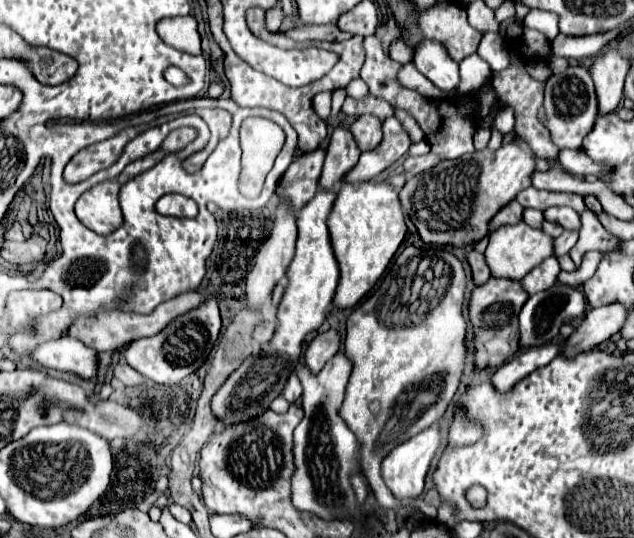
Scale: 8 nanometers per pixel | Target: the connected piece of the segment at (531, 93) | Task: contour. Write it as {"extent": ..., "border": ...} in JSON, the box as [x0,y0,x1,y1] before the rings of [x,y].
{"extent":[489,63,559,161],"border":[[[511,63],[507,69],[493,73],[491,79],[489,79],[489,85],[493,87],[493,91],[495,91],[495,95],[497,95],[499,107],[511,107],[511,109],[515,111],[515,133],[517,133],[517,137],[521,137],[521,139],[531,147],[531,151],[535,151],[537,157],[543,157],[543,159],[547,159],[547,161],[557,159],[559,149],[553,145],[553,141],[551,141],[551,137],[549,137],[549,131],[543,127],[543,123],[541,123],[539,117],[537,117],[537,111],[539,111],[539,107],[543,105],[545,83],[533,79],[533,77],[527,73],[525,67],[515,67],[515,65]]]}

